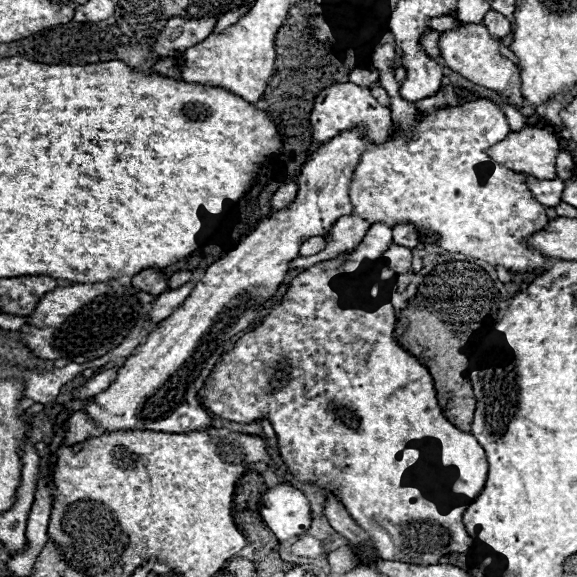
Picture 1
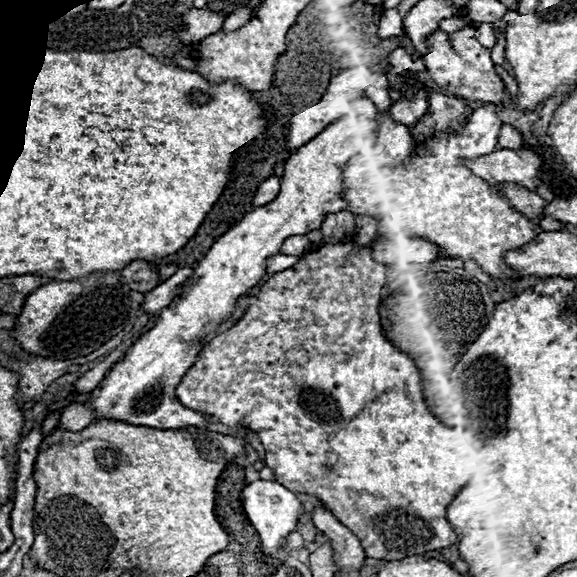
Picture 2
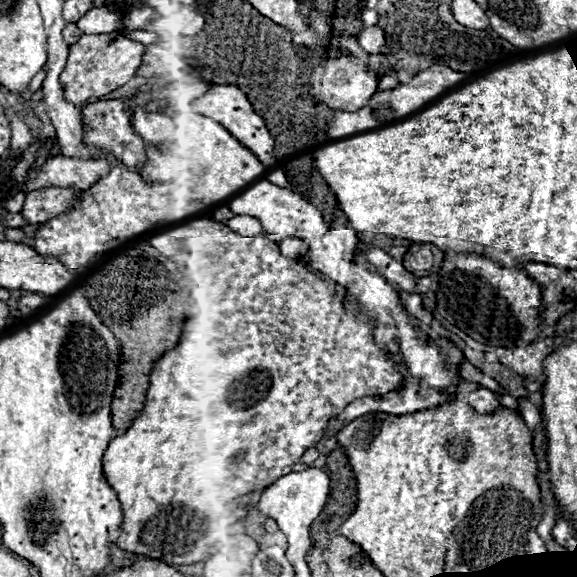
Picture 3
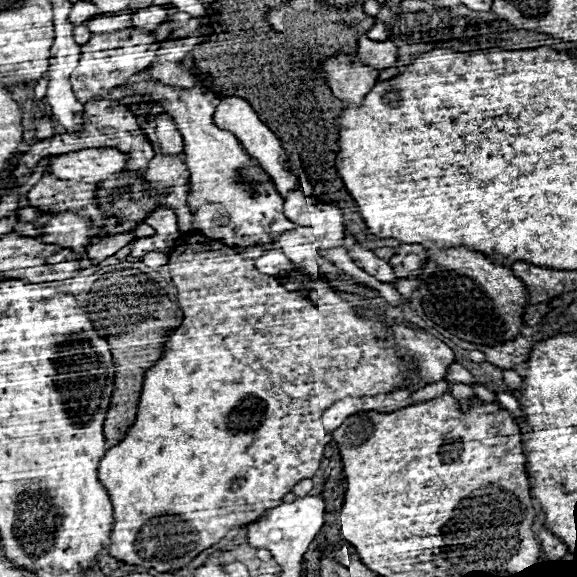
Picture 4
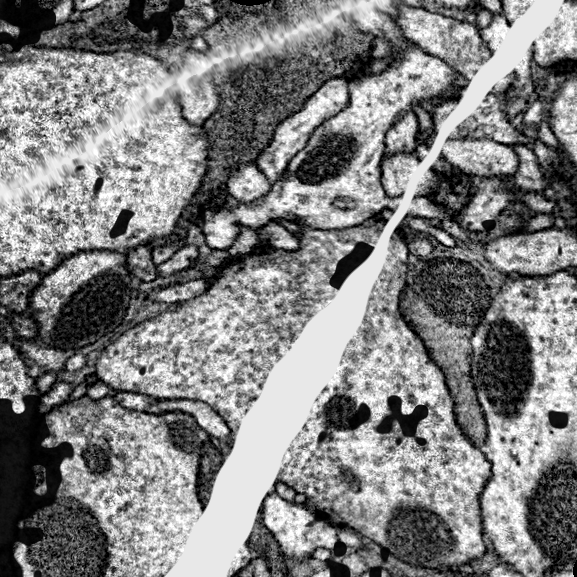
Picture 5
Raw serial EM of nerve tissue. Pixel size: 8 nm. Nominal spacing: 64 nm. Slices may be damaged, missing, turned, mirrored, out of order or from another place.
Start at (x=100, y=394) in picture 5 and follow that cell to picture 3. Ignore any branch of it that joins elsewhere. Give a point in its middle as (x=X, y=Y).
(x=485, y=401)

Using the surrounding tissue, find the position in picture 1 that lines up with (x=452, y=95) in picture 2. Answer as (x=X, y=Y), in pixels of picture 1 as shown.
(x=464, y=81)

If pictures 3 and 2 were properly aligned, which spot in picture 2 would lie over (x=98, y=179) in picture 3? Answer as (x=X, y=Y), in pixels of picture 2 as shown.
(x=461, y=171)

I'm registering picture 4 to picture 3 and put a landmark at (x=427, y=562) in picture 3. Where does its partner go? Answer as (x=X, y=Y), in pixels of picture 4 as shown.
(x=415, y=559)

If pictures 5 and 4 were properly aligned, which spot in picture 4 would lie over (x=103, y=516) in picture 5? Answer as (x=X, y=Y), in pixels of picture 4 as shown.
(x=447, y=508)

